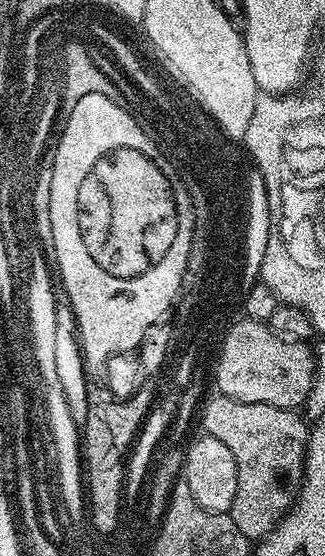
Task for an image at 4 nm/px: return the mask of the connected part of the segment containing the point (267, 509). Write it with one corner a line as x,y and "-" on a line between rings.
214,397
203,406
201,430
233,452
233,460
237,460
237,496
229,513
248,540
258,540
282,520
303,485
309,426
304,415
295,410

